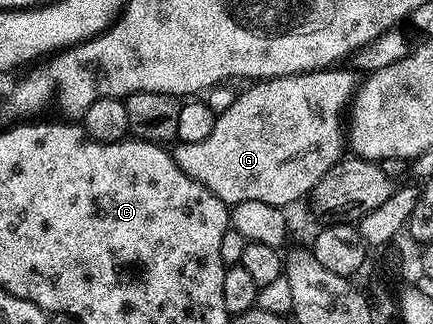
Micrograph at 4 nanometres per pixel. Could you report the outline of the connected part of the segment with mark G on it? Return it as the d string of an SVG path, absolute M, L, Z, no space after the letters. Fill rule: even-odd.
M335 65L320 71L303 71L301 75L285 75L275 79L251 82L247 86L250 87L247 91L239 90L237 92L235 100L232 101L232 105L228 106L228 109L216 115L212 125L212 133L208 133L208 137L204 137L204 141L178 143L173 148L174 160L184 169L184 173L188 173L190 177L208 188L216 197L220 197L220 201L224 204L233 205L235 203L243 203L244 201L264 201L264 205L272 205L273 207L281 207L283 209L289 208L289 203L294 203L297 199L304 198L305 195L307 198L313 192L314 186L320 181L320 177L324 177L324 173L328 173L328 169L332 169L332 165L340 162L344 157L344 152L347 150L348 127L344 120L347 118L348 108L351 106L356 92L359 90L360 79L358 83L357 77L352 72L345 71L344 68L345 66Z

